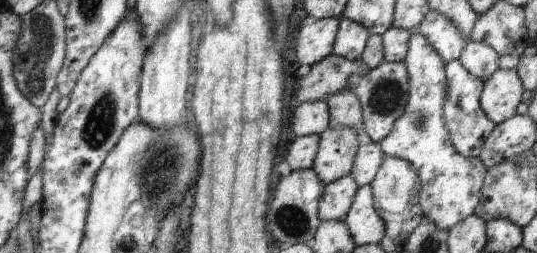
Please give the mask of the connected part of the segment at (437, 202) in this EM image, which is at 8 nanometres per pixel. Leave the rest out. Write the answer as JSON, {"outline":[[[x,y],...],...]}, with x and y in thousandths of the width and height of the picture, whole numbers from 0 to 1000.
{"outline":[[[778,111],[762,126],[764,170],[750,249],[764,312],[756,439],[749,462],[741,462],[723,542],[706,569],[708,597],[723,621],[750,628],[773,660],[784,708],[778,802],[786,854],[808,881],[808,897],[838,913],[849,881],[886,834],[907,668],[894,628],[870,625],[844,577],[825,466],[825,415],[834,360],[829,241],[793,162],[793,146],[786,146]]]}

